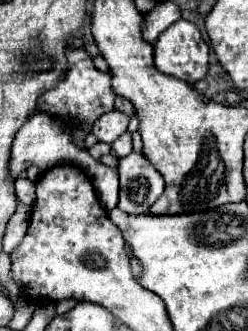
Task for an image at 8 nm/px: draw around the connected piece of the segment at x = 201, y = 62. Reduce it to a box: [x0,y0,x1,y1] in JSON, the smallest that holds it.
[153,21,209,83]

